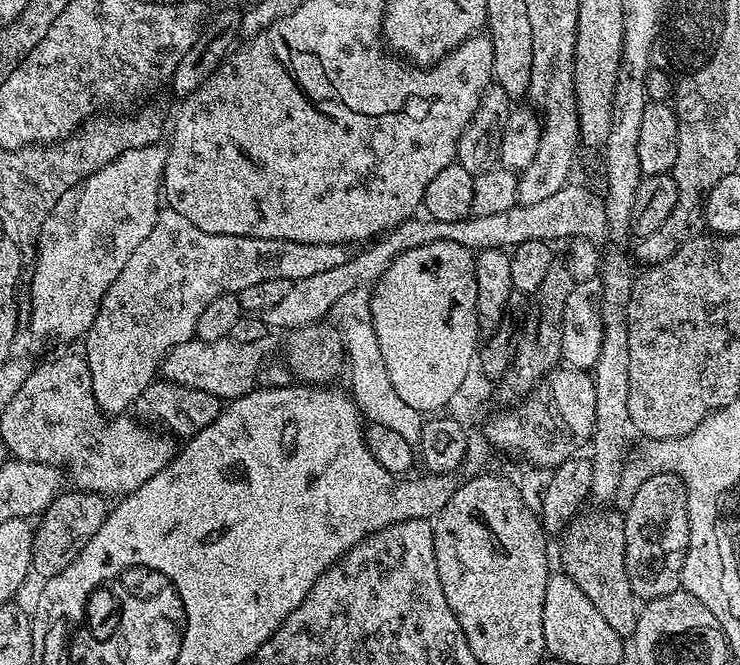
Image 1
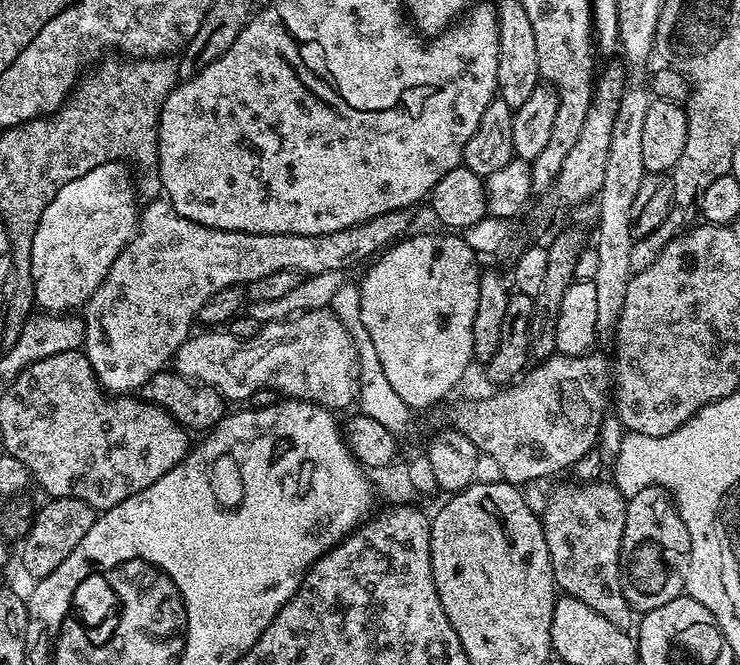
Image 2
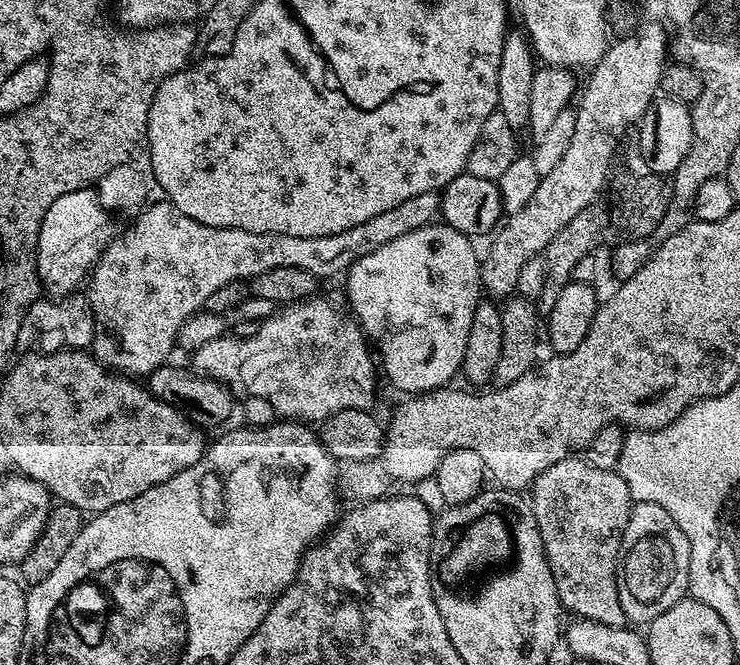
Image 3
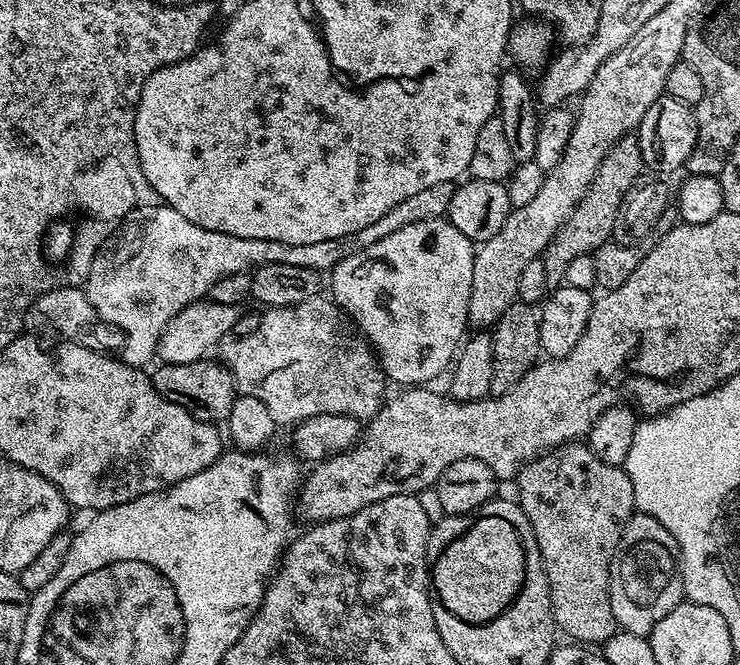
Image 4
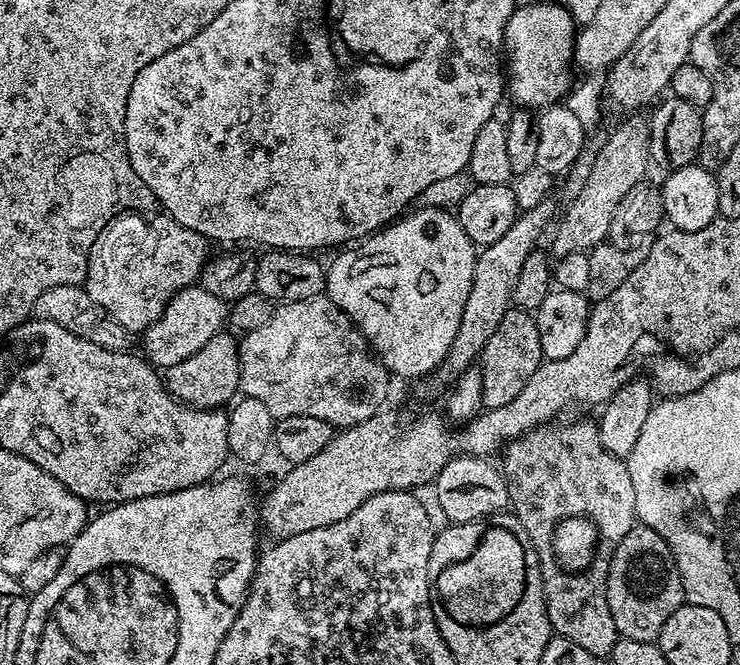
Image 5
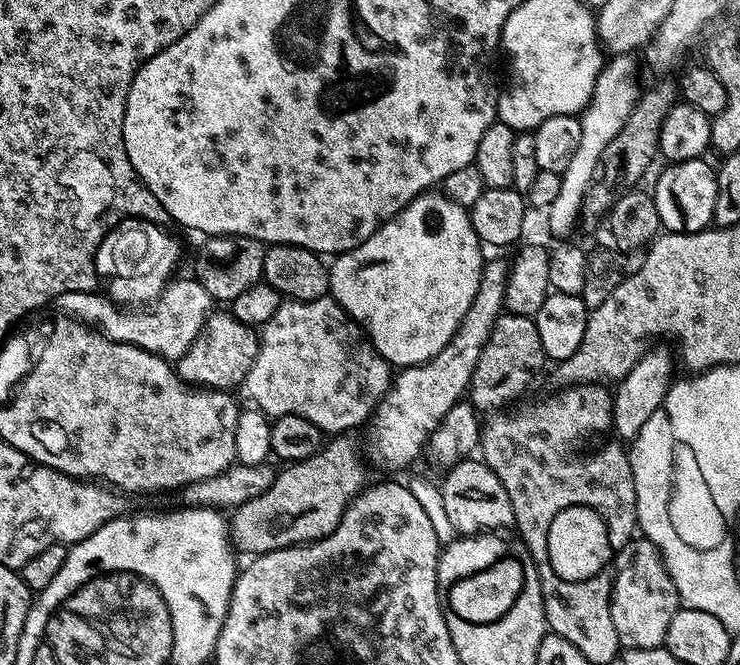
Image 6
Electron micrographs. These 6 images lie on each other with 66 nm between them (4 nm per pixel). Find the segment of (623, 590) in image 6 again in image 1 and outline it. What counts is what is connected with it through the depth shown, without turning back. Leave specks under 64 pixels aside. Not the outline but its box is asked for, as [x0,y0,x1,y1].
[623,470,690,602]

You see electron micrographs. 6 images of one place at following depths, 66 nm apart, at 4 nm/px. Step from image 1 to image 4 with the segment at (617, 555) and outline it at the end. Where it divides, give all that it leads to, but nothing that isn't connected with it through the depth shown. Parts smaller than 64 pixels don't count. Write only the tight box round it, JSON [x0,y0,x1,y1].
[514,442,636,646]

